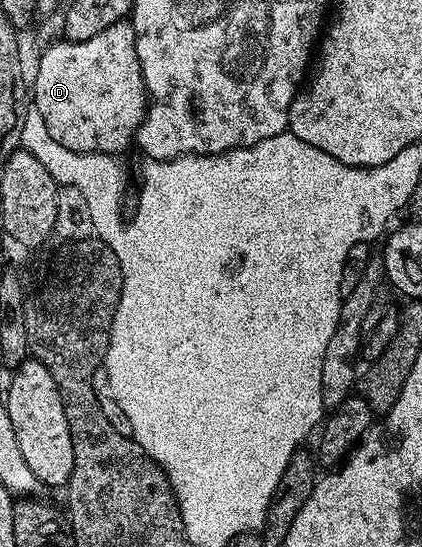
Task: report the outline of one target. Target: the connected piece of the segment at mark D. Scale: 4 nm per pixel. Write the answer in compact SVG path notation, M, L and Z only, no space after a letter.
M129 20L117 21L112 27L100 31L100 35L92 35L92 39L83 41L72 41L61 39L55 45L50 45L42 53L42 58L38 61L38 70L32 73L32 105L39 109L41 115L44 115L44 121L48 123L51 132L55 133L57 142L68 147L77 153L112 153L122 155L126 149L126 144L135 140L140 123L146 117L146 106L148 104L148 94L142 68L138 62L138 56L134 50L134 26Z

